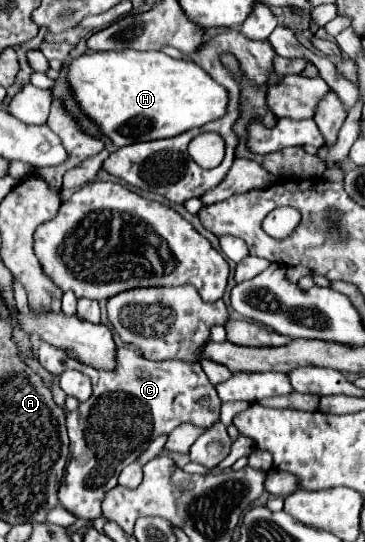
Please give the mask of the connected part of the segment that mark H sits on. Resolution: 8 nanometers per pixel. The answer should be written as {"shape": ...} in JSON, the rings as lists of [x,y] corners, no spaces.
{"shape":[[[87,52],[69,64],[67,84],[71,86],[73,98],[79,110],[107,136],[117,148],[135,142],[147,142],[157,138],[171,138],[185,130],[199,128],[225,114],[227,90],[219,86],[203,68],[191,64],[191,60],[175,60],[163,52]]]}

